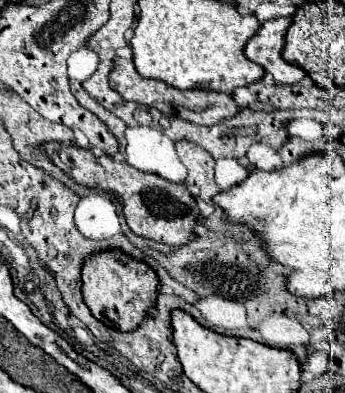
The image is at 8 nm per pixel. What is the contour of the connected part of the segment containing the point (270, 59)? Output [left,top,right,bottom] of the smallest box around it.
[245,18,307,84]

